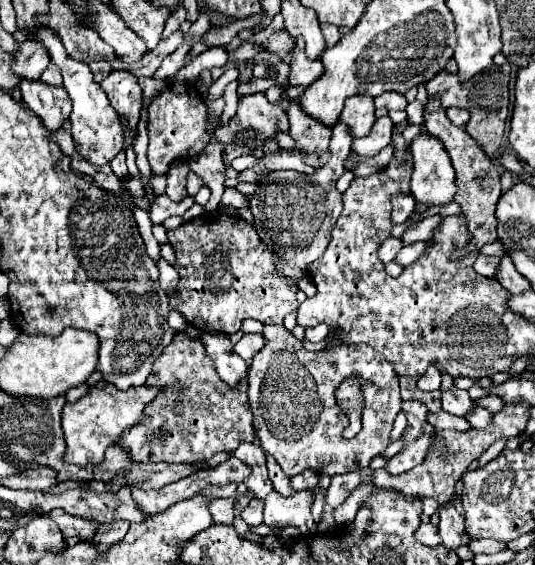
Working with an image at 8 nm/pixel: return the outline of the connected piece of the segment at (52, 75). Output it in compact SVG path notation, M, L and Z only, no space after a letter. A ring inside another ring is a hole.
M49 63L49 67L43 71L41 79L45 83L53 83L53 85L61 85L61 73L59 73L59 67L55 63Z

